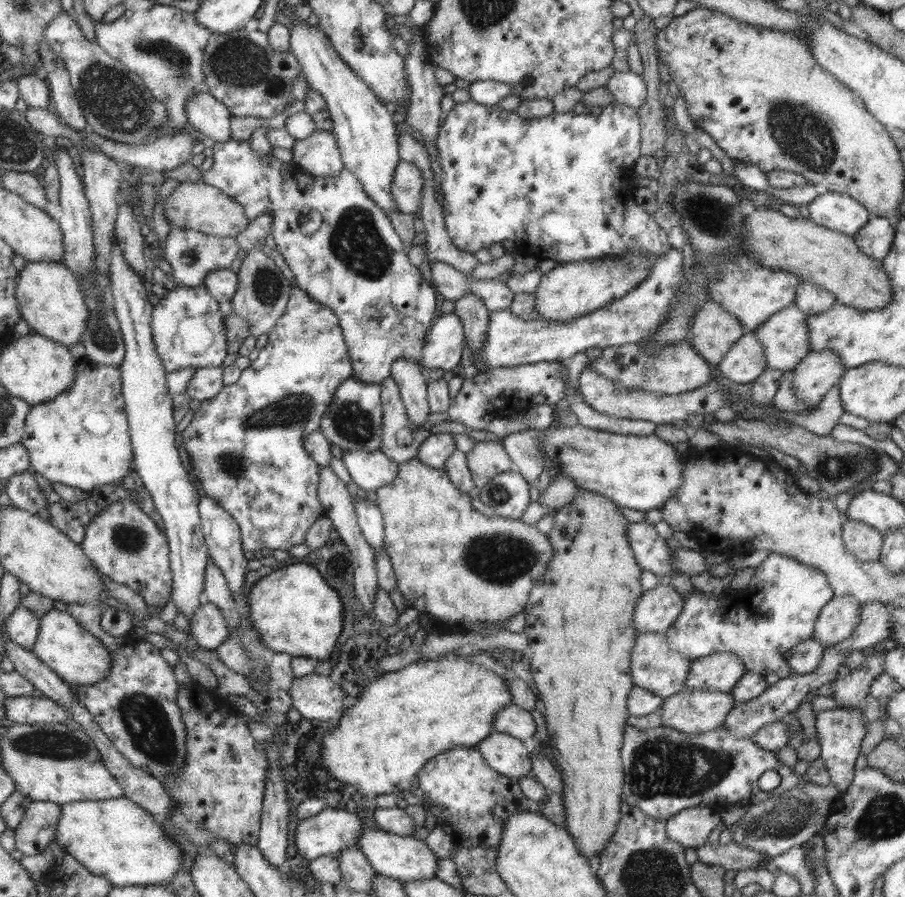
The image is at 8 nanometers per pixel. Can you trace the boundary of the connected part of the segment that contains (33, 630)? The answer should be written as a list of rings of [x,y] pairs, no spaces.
[[[21,604],[16,607],[7,618],[6,633],[8,637],[24,648],[32,649],[41,620]]]

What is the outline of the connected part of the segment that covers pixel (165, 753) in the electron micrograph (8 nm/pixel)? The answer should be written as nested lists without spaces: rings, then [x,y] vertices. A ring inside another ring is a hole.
[[[146,640],[130,642],[124,645],[122,650],[110,653],[112,653],[110,674],[102,682],[77,686],[78,700],[92,714],[94,722],[112,741],[116,750],[129,760],[131,766],[154,775],[158,780],[176,778],[178,772],[186,767],[188,749],[186,749],[186,725],[182,721],[182,709],[176,703],[179,684],[174,678],[173,666],[162,657],[160,648]]]

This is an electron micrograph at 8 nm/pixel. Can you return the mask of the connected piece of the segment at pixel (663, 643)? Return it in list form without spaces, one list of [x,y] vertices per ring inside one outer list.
[[[665,633],[638,634],[630,652],[630,673],[634,685],[665,699],[685,689],[690,666],[692,660],[686,658],[684,653],[672,649]]]

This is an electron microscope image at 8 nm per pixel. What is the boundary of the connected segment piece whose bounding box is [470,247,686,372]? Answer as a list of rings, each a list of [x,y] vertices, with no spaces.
[[[671,247],[668,252],[652,264],[650,276],[635,290],[626,296],[600,306],[590,314],[570,319],[569,321],[552,321],[550,319],[524,320],[510,309],[490,311],[488,338],[484,348],[470,359],[478,372],[484,372],[500,366],[520,366],[536,362],[568,361],[578,352],[588,348],[608,348],[644,342],[650,339],[658,326],[664,323],[679,287],[686,282],[684,278],[682,249]]]

